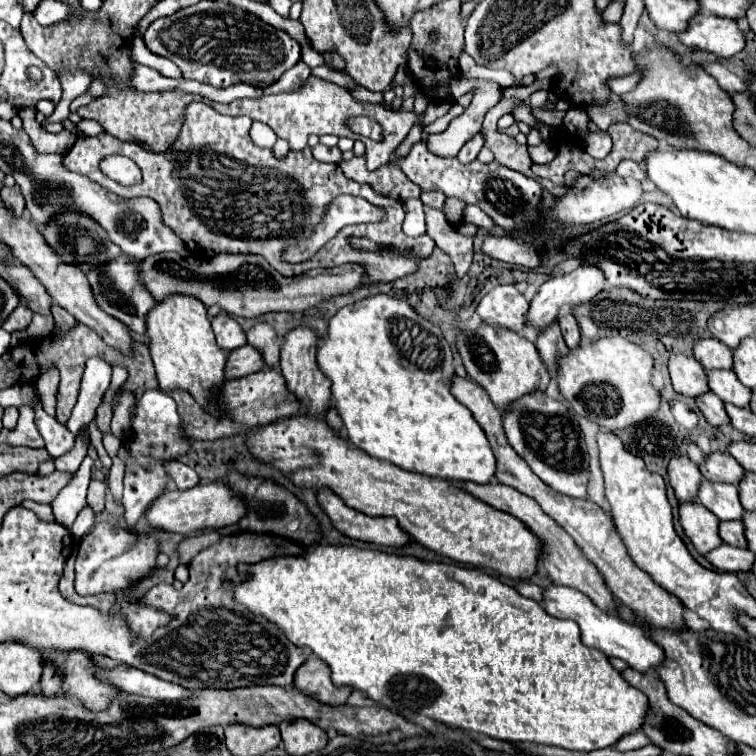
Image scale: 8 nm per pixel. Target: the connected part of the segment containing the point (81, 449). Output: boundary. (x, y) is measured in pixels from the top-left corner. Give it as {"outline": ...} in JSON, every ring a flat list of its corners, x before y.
{"outline":[[79,434,77,440,75,440,75,448,71,452,55,458,55,468,65,470,65,472,77,472,77,468,79,468,81,460,85,458,85,454,87,454,87,446,85,446,85,442,83,442,83,438]]}

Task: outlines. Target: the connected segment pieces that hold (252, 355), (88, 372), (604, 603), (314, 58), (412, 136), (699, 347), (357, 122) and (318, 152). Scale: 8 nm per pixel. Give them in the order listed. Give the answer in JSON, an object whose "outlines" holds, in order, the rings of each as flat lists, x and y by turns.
{"outlines":[[[245,344,239,350,231,350,227,354,227,362,225,362,225,378,243,378,247,374,259,372,263,368,263,358,259,354,259,350,255,350,253,346]],[[89,358,85,364,85,374,81,382,81,392,77,406,67,422,67,428,77,434,83,426,89,426,95,418,95,410,103,400,105,390,111,382,111,366,101,358]],[[457,482,459,488,467,490,469,494,473,494,475,498,491,504,493,508,497,510,503,510,503,512,509,512,511,516,519,518,521,522,527,524,529,530,533,530,541,540,543,540,543,566,545,570,549,572,549,578,553,580,553,584,559,584,559,586,569,586,569,588,577,588,579,592,587,594,595,606,599,606,603,612,607,614,615,614,615,604,617,604,617,598,611,594,611,590,607,588,601,572,583,556,583,552,579,550,579,546,571,540,571,536,559,526,555,524,543,510,541,506,531,500,529,496,523,496,519,490,511,488,511,486,505,486,505,484,495,484,495,482,487,482,487,484,467,484,467,482]],[[312,48,301,50,301,59,311,68,325,65,323,57]],[[421,126,417,128,411,128,411,132,407,134,407,138,403,140,403,144,399,144,399,150,395,152,397,154,397,158,403,158,403,156,407,156,407,152,411,150,411,146,415,144,415,142,419,142,421,140]],[[703,338,695,344,693,356,705,370,733,370,733,352,715,338]],[[365,116,350,118,347,124,349,124,349,127,353,128,355,132,359,132,361,136,367,136,367,138,371,138,371,140,381,140,381,128,379,128,379,124,373,122,373,120,369,120,369,118]],[[315,146,313,148,313,156,317,160,323,160,323,162,343,162,343,152,337,146,333,146,333,148]]]}

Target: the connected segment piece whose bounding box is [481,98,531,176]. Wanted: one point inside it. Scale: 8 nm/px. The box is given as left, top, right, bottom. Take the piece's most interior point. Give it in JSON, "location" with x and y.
{"location":[505,148]}

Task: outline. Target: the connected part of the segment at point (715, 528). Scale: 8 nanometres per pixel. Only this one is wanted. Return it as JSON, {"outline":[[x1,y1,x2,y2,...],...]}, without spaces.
{"outline":[[681,504,679,520,699,554,707,554,719,548,719,544,723,544,723,540,719,540,719,520,713,512,707,512,703,504]]}

